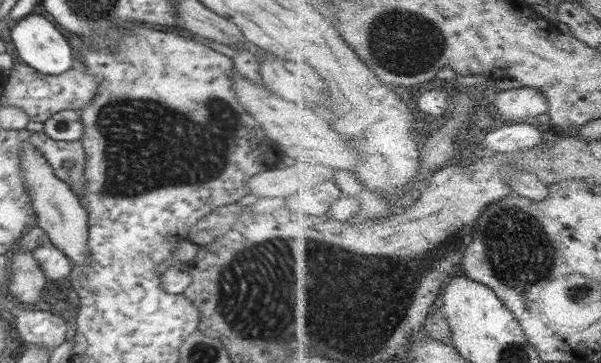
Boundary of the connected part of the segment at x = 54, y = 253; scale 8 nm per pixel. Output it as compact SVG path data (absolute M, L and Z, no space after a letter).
M51 241L40 244L32 253L47 280L62 283L69 274L71 275L72 262Z

